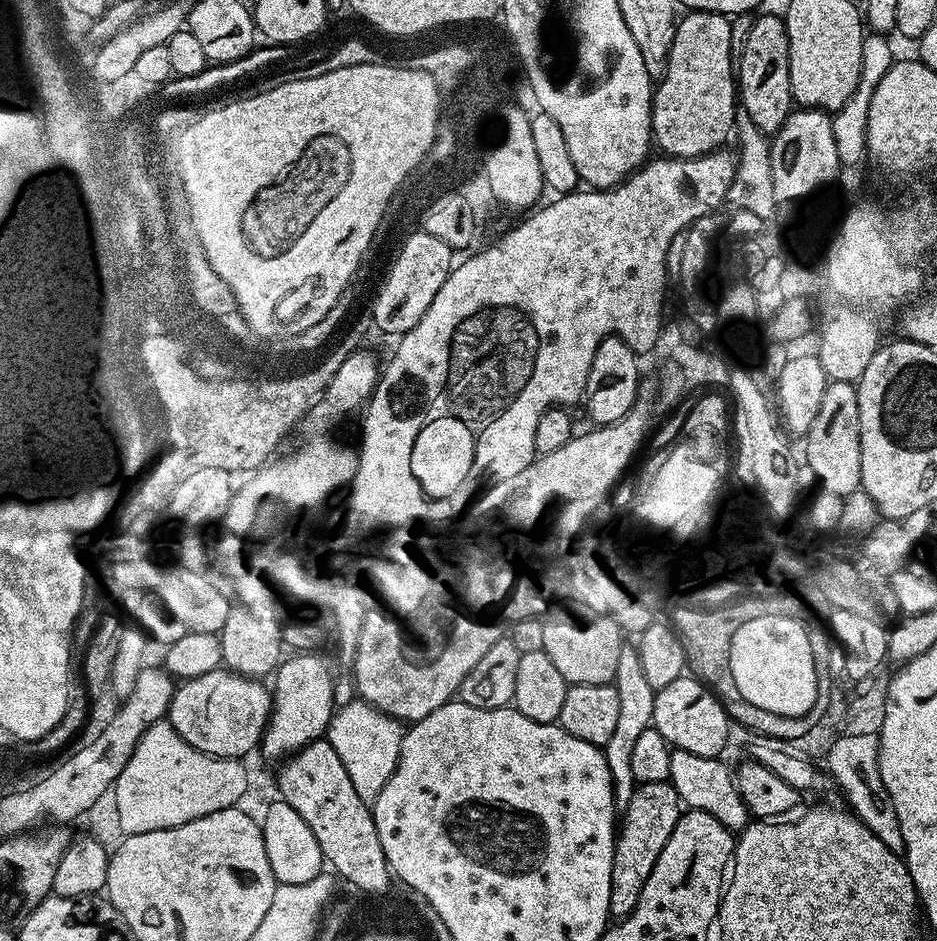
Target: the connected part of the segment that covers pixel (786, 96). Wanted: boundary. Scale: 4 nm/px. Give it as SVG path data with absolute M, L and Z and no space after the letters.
M779 15L753 19L748 37L738 52L738 100L750 122L763 134L775 134L794 111L790 90L790 50L786 26Z

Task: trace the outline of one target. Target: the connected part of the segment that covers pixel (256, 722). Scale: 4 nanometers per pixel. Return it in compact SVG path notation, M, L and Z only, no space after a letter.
M224 667L183 681L172 694L167 719L190 746L208 756L244 758L261 743L272 711L271 689L255 677L231 673Z

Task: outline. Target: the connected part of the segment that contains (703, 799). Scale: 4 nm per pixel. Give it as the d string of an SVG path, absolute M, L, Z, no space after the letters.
M672 748L668 780L689 809L710 814L729 830L740 830L749 823L750 813L736 789L733 769L727 768L722 761L714 756L690 754L690 750Z

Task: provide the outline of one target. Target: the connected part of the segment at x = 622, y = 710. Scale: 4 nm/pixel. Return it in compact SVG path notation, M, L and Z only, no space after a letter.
M621 647L618 654L618 670L616 671L615 686L618 690L618 722L610 742L602 745L602 751L606 758L606 766L612 775L614 785L614 800L617 805L623 806L630 802L637 782L630 774L630 757L634 751L636 739L642 734L642 730L652 727L652 715L654 714L654 698L657 689L650 686L646 674L642 674L642 662L638 662L638 654L635 647Z

